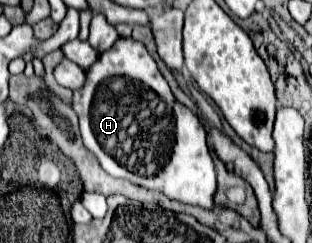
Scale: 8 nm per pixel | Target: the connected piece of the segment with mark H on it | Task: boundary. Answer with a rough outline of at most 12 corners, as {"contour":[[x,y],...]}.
{"contour":[[141,42],[73,92],[111,176],[215,206],[205,128]]}

